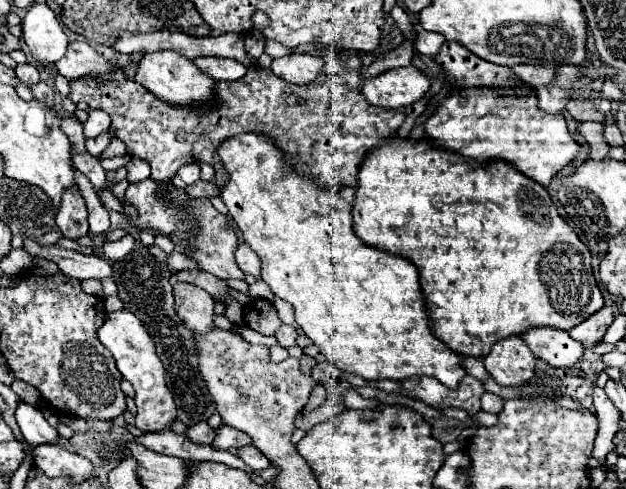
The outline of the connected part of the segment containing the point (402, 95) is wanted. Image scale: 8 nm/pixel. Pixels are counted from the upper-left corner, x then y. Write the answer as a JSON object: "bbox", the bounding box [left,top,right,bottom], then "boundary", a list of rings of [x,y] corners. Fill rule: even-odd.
{"bbox":[361,65,429,109],"boundary":[[[407,65],[363,79],[361,93],[371,105],[379,105],[385,109],[401,109],[419,101],[427,89],[429,79],[417,67]]]}

